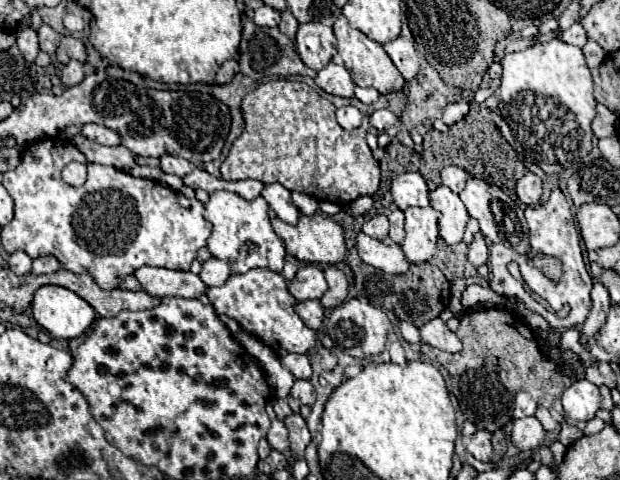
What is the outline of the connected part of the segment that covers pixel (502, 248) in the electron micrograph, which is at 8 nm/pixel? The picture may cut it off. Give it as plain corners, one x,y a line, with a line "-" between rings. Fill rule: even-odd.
554,189
550,193
550,199
546,203
542,203
540,207
528,207
526,211
526,221
530,227
530,245
532,249
540,251
540,253
550,253
554,257
560,257
562,265
564,265
564,273
560,283
552,283
550,279
546,279
536,267
532,267
524,255
516,253
514,249
510,249
503,243
495,243
490,247
490,267
492,267
492,277
490,279
490,287
506,297
512,297
520,303
524,303
530,311
542,315
554,329
570,329
570,327
580,327
592,307
590,301
590,291
592,291
592,277
586,271
584,259
582,259
582,251
580,251
580,237
578,231
574,227
574,217
568,209
568,201
564,197
564,193
560,189
-
514,261
520,267
522,279
524,283
516,281
510,273
508,273
508,263
-
562,305
570,305
570,313
560,319
554,311
558,311

